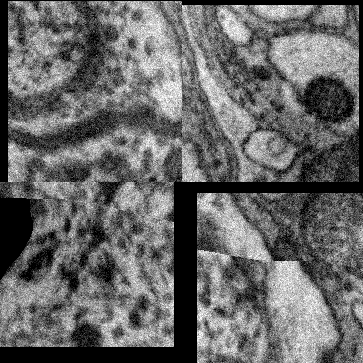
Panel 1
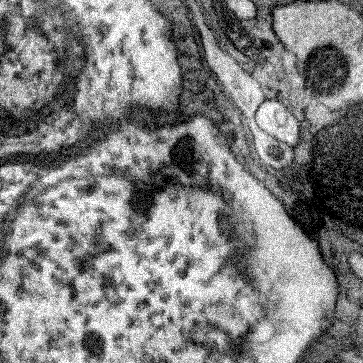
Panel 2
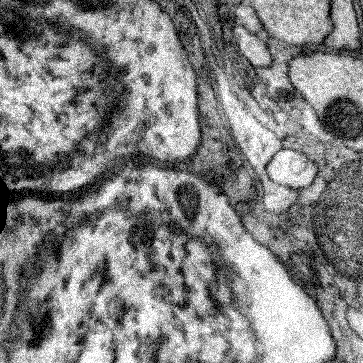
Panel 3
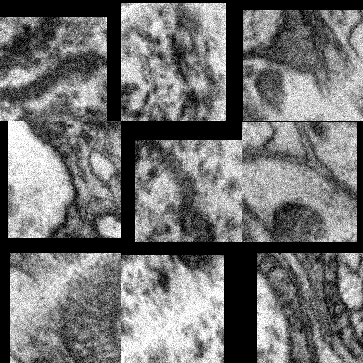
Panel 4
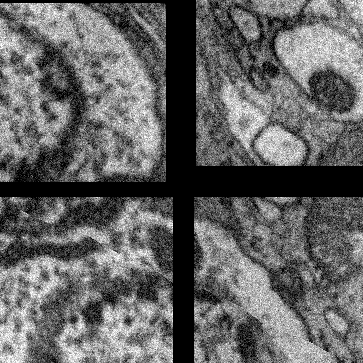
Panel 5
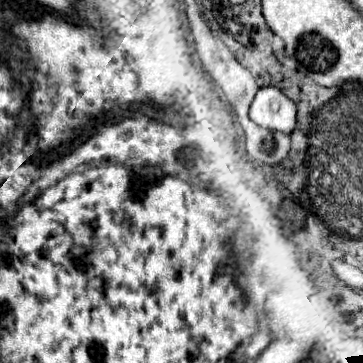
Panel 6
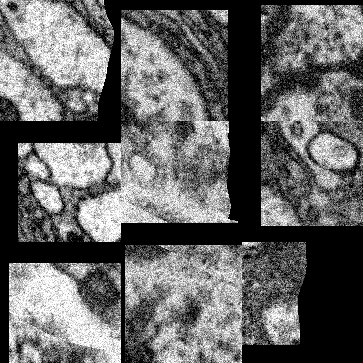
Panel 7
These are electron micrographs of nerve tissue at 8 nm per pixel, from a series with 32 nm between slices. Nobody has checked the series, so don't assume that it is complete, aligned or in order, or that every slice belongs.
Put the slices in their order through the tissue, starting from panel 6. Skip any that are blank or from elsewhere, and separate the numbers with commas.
6, 2, 1, 3, 4, 7, 5

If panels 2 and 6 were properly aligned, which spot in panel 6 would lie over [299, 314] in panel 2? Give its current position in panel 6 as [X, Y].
[293, 321]

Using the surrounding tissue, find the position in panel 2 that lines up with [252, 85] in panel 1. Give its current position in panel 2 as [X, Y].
[261, 57]

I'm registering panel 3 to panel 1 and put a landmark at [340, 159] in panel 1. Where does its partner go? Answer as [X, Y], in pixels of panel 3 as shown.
[359, 173]

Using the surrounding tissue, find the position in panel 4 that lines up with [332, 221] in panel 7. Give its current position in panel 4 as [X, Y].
[24, 341]

